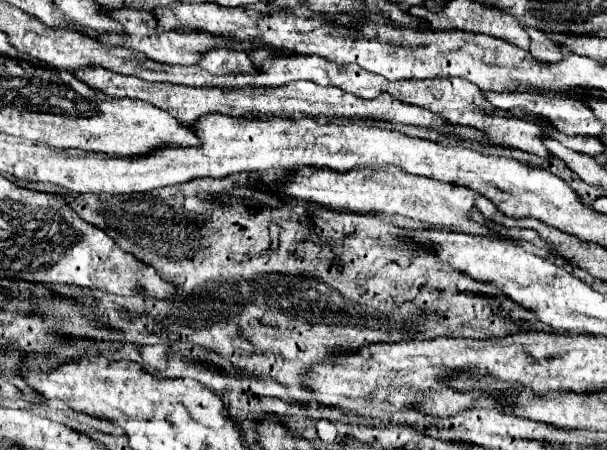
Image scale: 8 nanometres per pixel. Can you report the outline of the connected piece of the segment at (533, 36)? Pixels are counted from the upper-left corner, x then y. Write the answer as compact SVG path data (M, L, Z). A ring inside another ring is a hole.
M528 29L528 35L530 35L530 53L536 57L536 59L542 59L542 61L560 61L564 55L562 55L562 49L552 43L542 31L538 29Z

